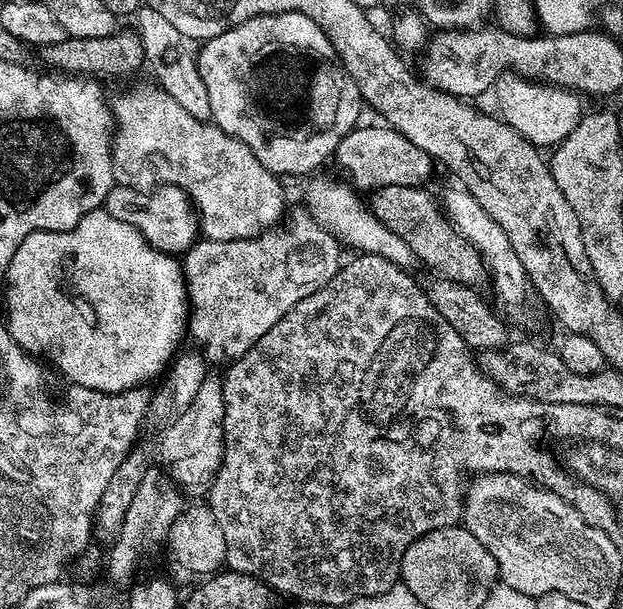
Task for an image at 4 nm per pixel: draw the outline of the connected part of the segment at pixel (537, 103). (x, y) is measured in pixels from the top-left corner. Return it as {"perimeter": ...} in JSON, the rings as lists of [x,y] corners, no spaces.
{"perimeter":[[[515,71],[502,72],[472,103],[480,113],[514,127],[540,149],[550,149],[564,141],[584,116],[581,96],[573,90],[529,80]]]}

